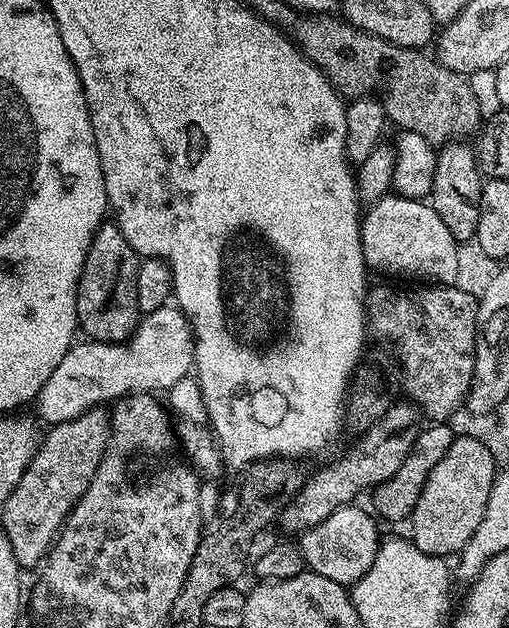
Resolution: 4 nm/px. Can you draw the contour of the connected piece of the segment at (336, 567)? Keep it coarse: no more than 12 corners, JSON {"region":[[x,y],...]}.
{"region":[[355,503],[304,529],[304,566],[344,587],[373,567],[376,518]]}

